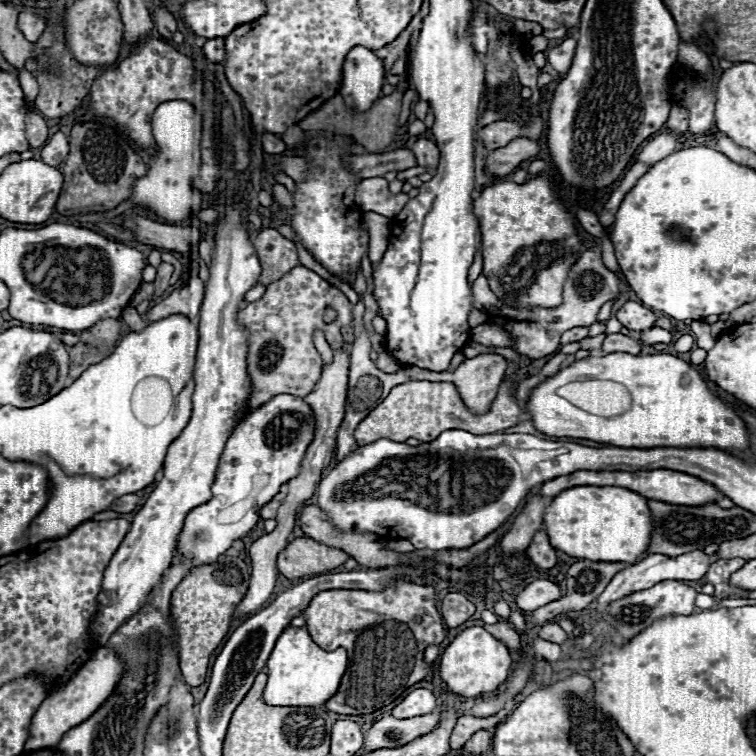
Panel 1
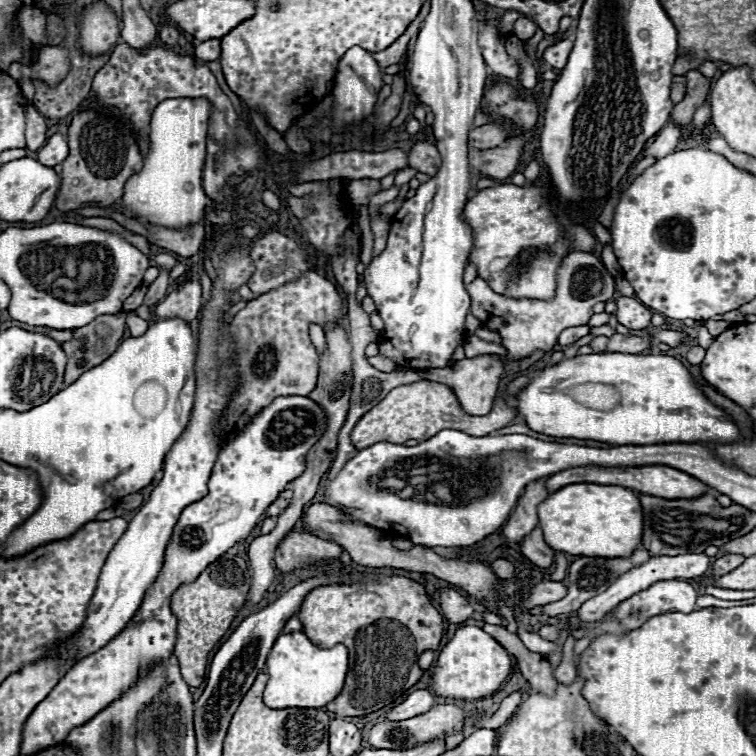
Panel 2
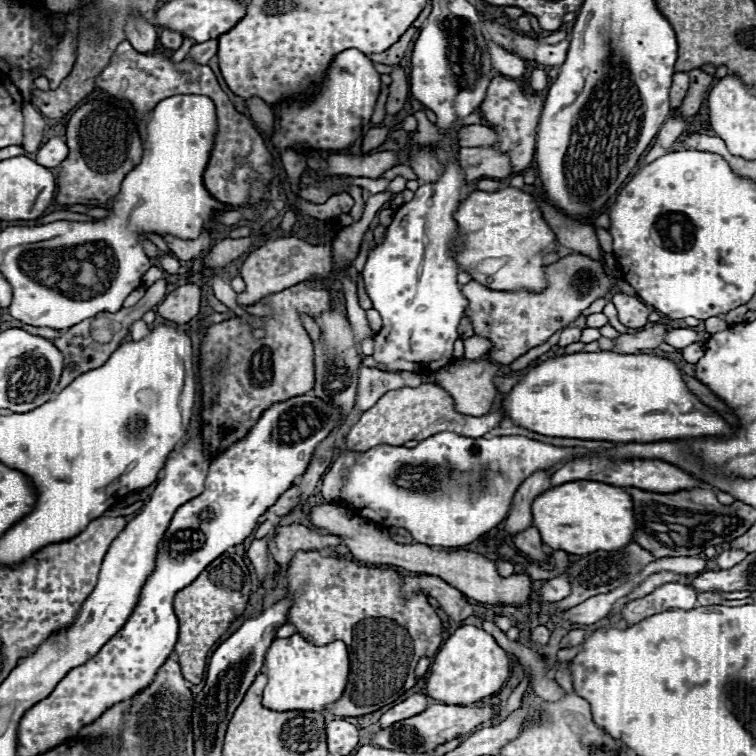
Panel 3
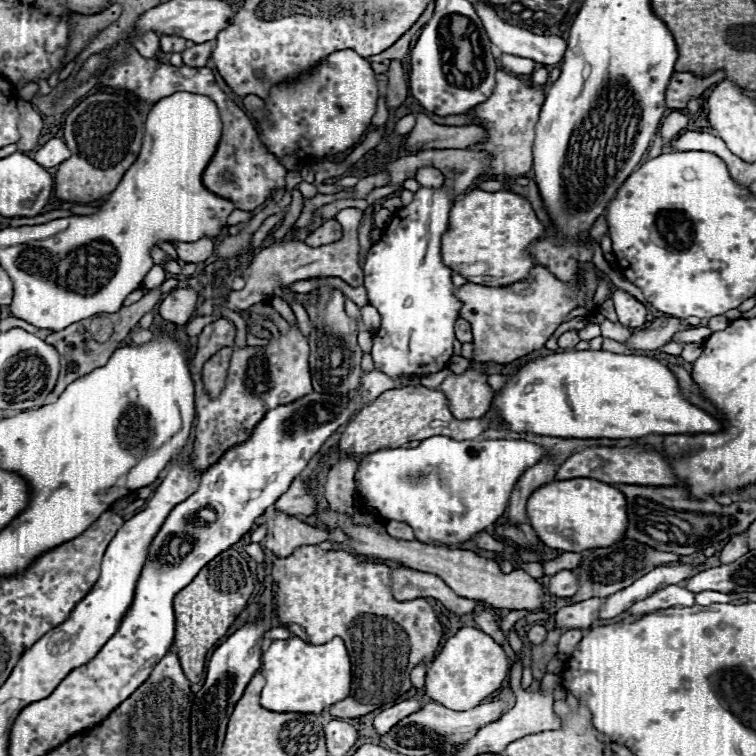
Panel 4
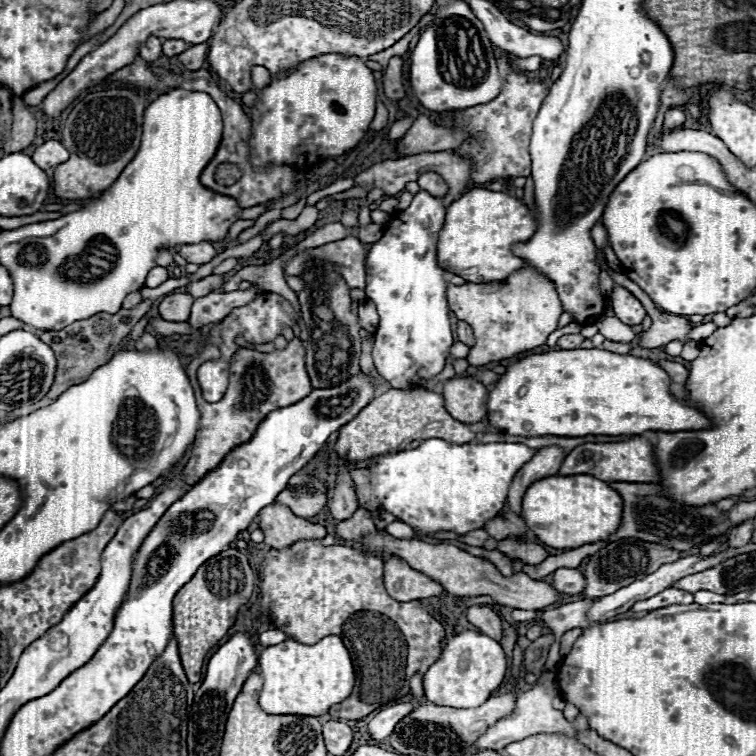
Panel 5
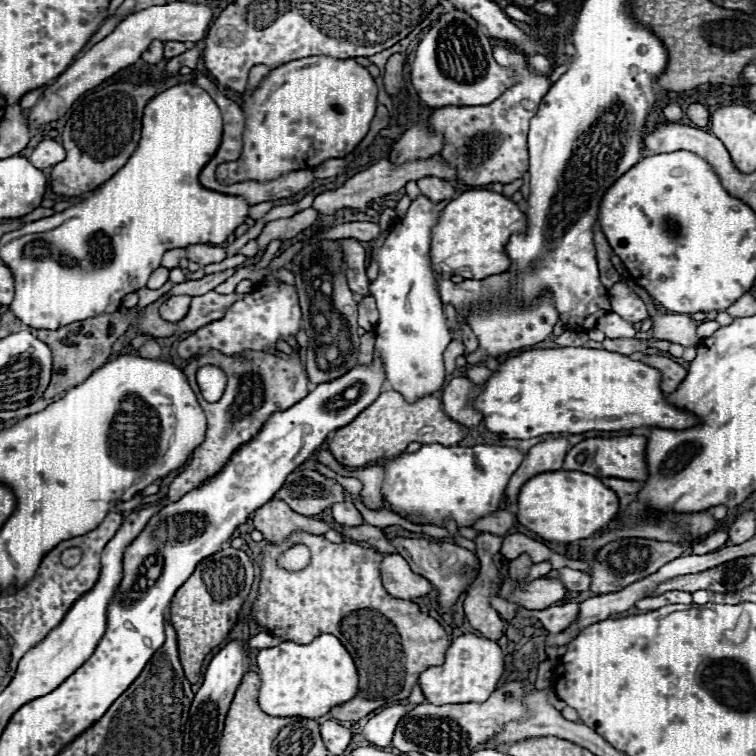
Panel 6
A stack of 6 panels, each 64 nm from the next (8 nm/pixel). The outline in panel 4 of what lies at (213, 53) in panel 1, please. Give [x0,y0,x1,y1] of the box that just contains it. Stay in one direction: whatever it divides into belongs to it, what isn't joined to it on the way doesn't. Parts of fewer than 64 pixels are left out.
[182,42,212,68]

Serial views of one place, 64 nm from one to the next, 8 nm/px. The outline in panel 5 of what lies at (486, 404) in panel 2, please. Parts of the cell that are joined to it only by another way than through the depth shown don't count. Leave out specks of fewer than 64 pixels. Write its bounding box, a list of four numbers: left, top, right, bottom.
[442,378,488,424]

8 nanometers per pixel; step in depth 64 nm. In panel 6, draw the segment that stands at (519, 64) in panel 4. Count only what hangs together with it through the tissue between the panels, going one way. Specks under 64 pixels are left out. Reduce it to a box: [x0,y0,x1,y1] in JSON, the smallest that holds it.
[528,56,554,76]

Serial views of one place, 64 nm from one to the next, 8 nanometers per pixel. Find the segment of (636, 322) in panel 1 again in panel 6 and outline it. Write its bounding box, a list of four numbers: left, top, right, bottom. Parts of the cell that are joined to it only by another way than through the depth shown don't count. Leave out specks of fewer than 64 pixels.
[610,282,648,322]

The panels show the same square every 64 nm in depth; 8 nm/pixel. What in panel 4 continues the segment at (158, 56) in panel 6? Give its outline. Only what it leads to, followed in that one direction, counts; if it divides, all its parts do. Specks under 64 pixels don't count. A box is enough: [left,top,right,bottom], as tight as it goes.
[132,32,160,58]

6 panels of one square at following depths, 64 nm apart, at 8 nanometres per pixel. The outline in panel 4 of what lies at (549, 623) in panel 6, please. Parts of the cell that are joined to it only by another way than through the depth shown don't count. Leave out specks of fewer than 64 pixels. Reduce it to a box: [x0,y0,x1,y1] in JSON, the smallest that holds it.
[500,598,606,632]

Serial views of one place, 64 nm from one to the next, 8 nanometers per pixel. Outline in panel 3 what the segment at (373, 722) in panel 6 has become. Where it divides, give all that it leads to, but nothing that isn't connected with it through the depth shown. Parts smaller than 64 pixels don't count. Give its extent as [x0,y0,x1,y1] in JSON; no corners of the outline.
[378,694,428,728]

